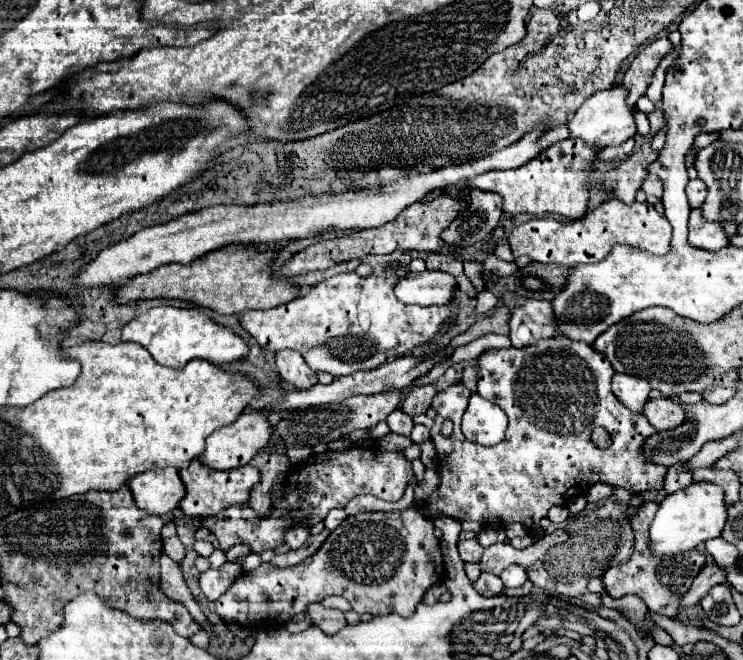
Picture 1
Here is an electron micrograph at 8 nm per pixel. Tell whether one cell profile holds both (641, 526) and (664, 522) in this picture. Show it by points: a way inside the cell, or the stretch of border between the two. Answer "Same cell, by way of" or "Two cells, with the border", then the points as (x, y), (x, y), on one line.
Two cells, with the border (660, 503), (649, 530), (650, 547), (656, 553), (661, 553), (662, 555), (675, 555), (698, 548)

